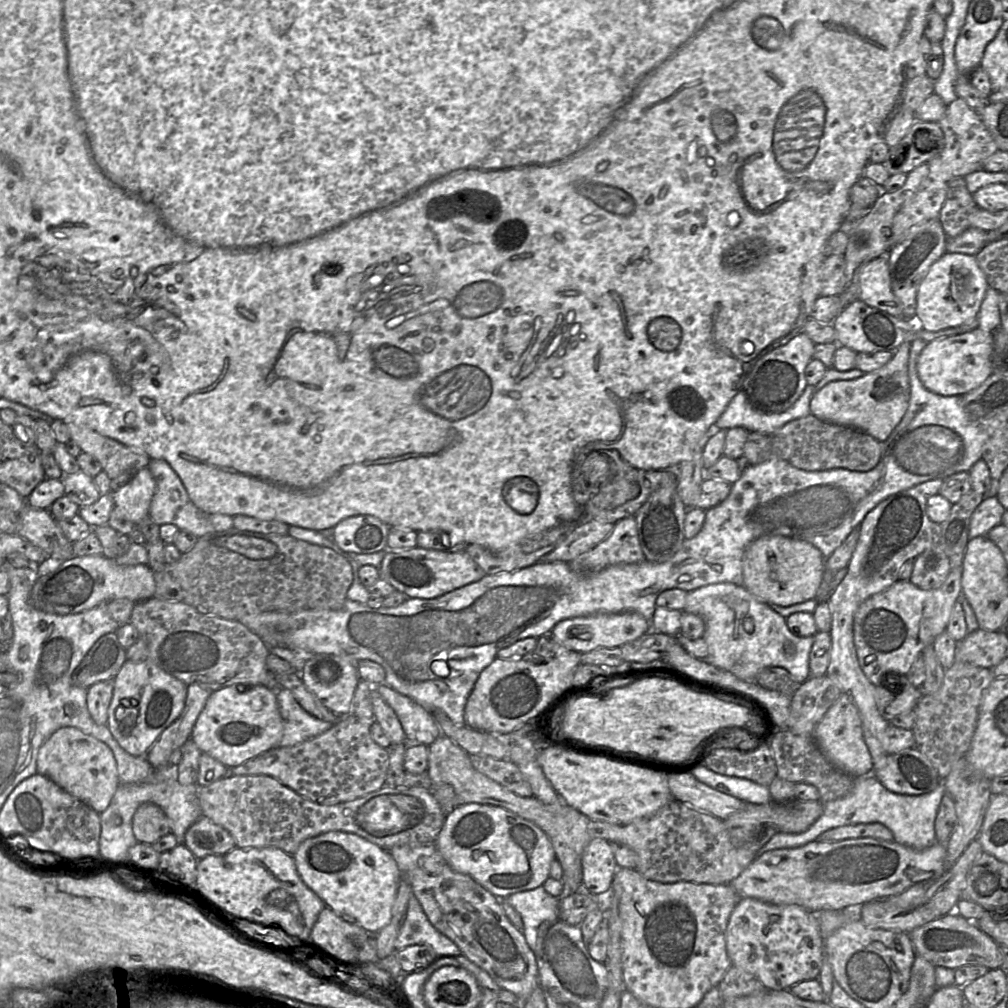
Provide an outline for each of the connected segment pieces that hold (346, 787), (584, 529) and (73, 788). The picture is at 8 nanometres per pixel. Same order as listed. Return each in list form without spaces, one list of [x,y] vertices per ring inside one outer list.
[[[352,714],[342,717],[328,731],[294,746],[275,747],[242,764],[230,768],[233,775],[267,775],[297,794],[322,805],[335,805],[355,800],[385,786],[389,766],[389,749],[379,746],[371,737],[370,723],[362,722]]]
[[[583,520],[583,524],[575,527],[569,535],[551,552],[542,557],[543,562],[570,562],[579,555],[591,550],[611,533],[615,524],[602,523],[598,520]]]
[[[76,727],[60,728],[42,744],[37,757],[37,773],[52,780],[97,813],[107,809],[120,784],[112,750]]]

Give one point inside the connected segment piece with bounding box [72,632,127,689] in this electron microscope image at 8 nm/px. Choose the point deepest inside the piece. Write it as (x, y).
(103, 661)

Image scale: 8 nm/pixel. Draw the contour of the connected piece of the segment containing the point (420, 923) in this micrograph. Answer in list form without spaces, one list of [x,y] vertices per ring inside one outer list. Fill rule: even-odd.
[[[411,895],[406,919],[395,941],[395,951],[410,945],[430,946],[438,956],[459,956],[459,947],[429,921],[418,899]]]

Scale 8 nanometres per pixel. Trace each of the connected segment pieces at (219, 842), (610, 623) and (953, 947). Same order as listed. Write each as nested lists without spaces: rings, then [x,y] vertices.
[[[204,815],[189,827],[184,844],[197,859],[222,855],[236,847],[232,835]]]
[[[626,612],[619,614],[593,614],[562,620],[550,632],[555,642],[567,649],[587,653],[598,648],[615,648],[634,641],[650,629],[650,623],[640,614]]]
[[[950,912],[929,921],[908,933],[915,953],[931,964],[956,969],[963,965],[978,964],[988,969],[999,968],[1002,956],[999,944],[985,934],[974,922]]]

